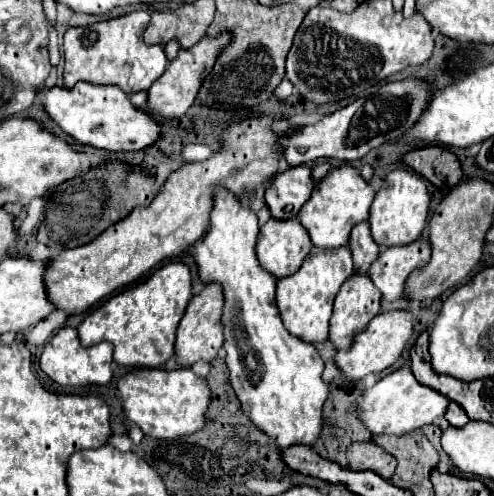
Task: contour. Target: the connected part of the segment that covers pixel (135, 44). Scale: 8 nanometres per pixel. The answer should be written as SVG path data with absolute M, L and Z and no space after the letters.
M133 11L109 21L93 23L89 27L71 27L63 37L65 49L65 87L73 87L77 81L89 81L95 85L117 85L125 93L147 91L155 79L159 79L167 67L163 45L147 45L143 33L149 23L147 11Z

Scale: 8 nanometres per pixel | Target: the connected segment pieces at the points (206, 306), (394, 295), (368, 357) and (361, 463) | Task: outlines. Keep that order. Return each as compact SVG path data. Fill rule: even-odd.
M209 283L209 285L205 285L205 289L199 295L195 295L189 301L187 311L179 323L175 355L177 355L177 363L181 367L191 367L199 359L213 361L217 357L219 349L223 347L221 315L223 315L223 287L219 287L219 283Z
M415 241L401 247L389 247L381 251L379 259L371 265L369 277L383 293L383 299L397 301L405 297L405 283L409 275L429 263L431 245L427 241Z
M395 309L395 311L379 313L369 323L369 327L355 337L355 341L349 349L337 351L335 361L337 361L337 367L341 369L343 381L345 383L357 383L367 373L381 373L389 367L393 367L399 361L401 353L405 351L411 335L413 335L413 313L411 311Z
M361 441L361 443L351 443L347 447L347 459L349 467L355 471L373 471L381 475L383 479L391 479L395 473L395 457L383 451L383 447L375 445L373 441Z

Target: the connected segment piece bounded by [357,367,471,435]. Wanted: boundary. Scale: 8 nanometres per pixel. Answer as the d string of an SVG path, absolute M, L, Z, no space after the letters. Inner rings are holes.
M401 367L401 369L385 375L373 387L363 391L363 403L359 405L357 413L365 421L367 429L375 435L381 435L381 433L403 435L407 431L413 431L413 429L421 427L421 425L427 425L427 423L433 423L433 425L439 425L441 429L445 429L447 421L453 427L465 427L471 421L471 419L467 419L467 413L459 405L449 403L449 407L447 407L447 403L449 403L449 399L445 395L439 395L435 389L423 387L411 375L411 369ZM443 415L445 415L447 421L443 421Z

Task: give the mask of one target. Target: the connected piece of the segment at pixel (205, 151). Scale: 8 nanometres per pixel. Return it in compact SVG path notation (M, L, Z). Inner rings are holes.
M185 145L181 155L185 161L203 161L203 159L209 159L211 149L207 145Z

